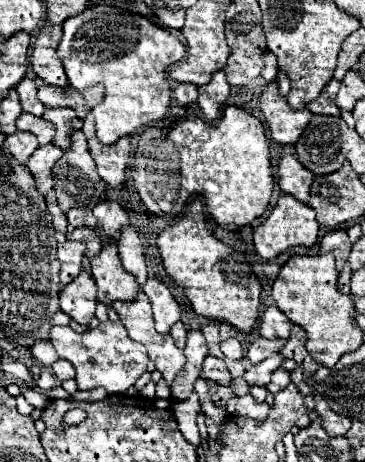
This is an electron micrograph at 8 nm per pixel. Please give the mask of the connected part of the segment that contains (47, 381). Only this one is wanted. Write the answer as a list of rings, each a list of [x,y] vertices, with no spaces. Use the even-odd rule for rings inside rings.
[[[41,367],[40,377],[37,381],[37,387],[41,392],[46,393],[56,385],[54,375],[48,368]]]

